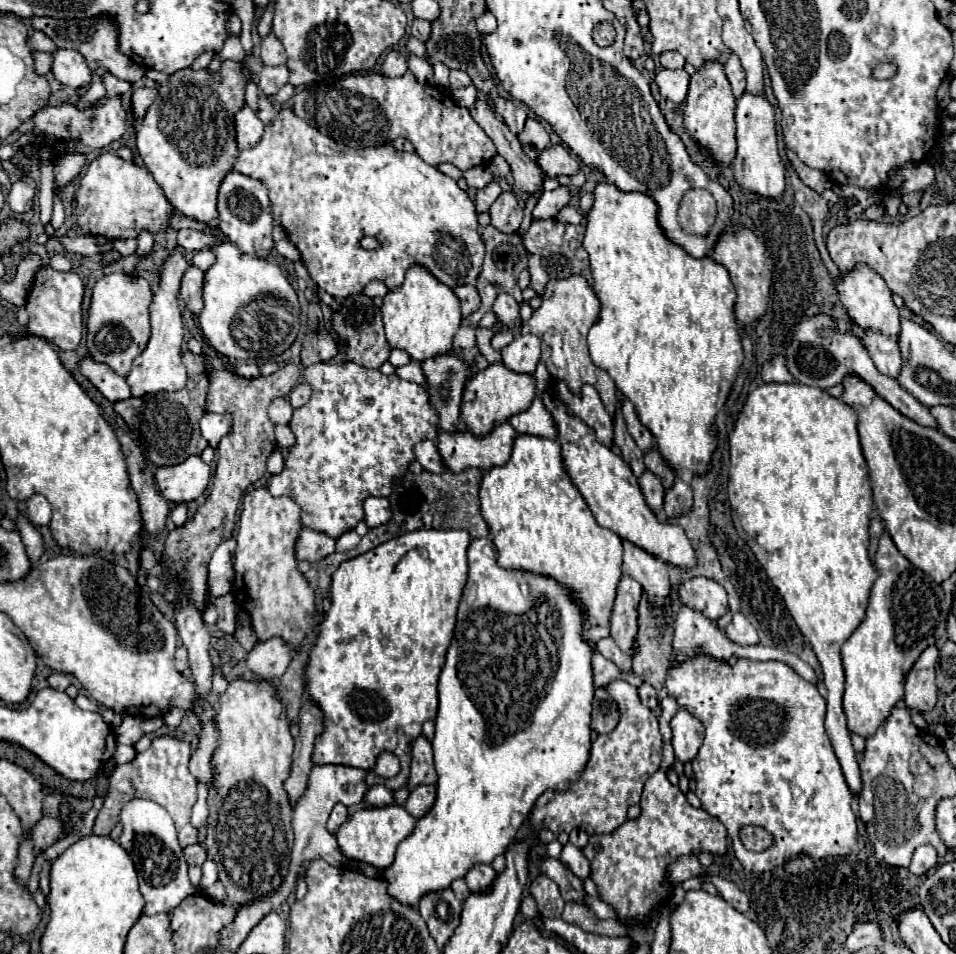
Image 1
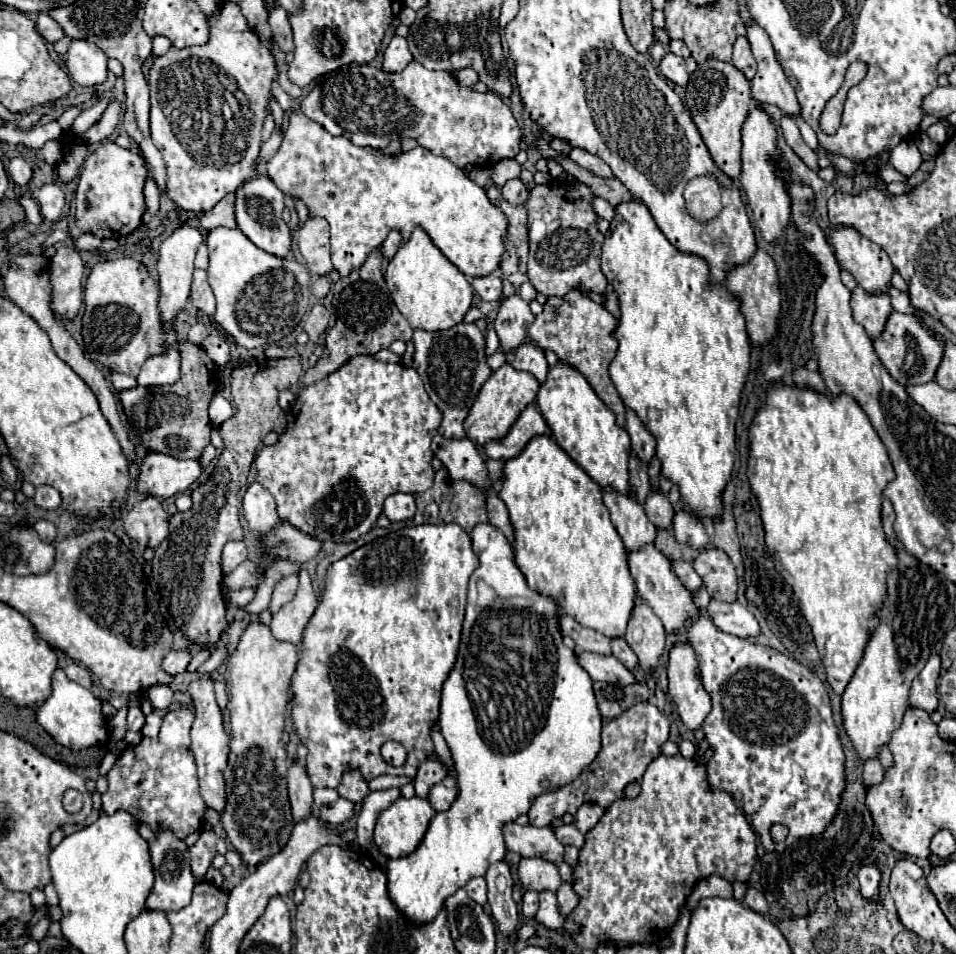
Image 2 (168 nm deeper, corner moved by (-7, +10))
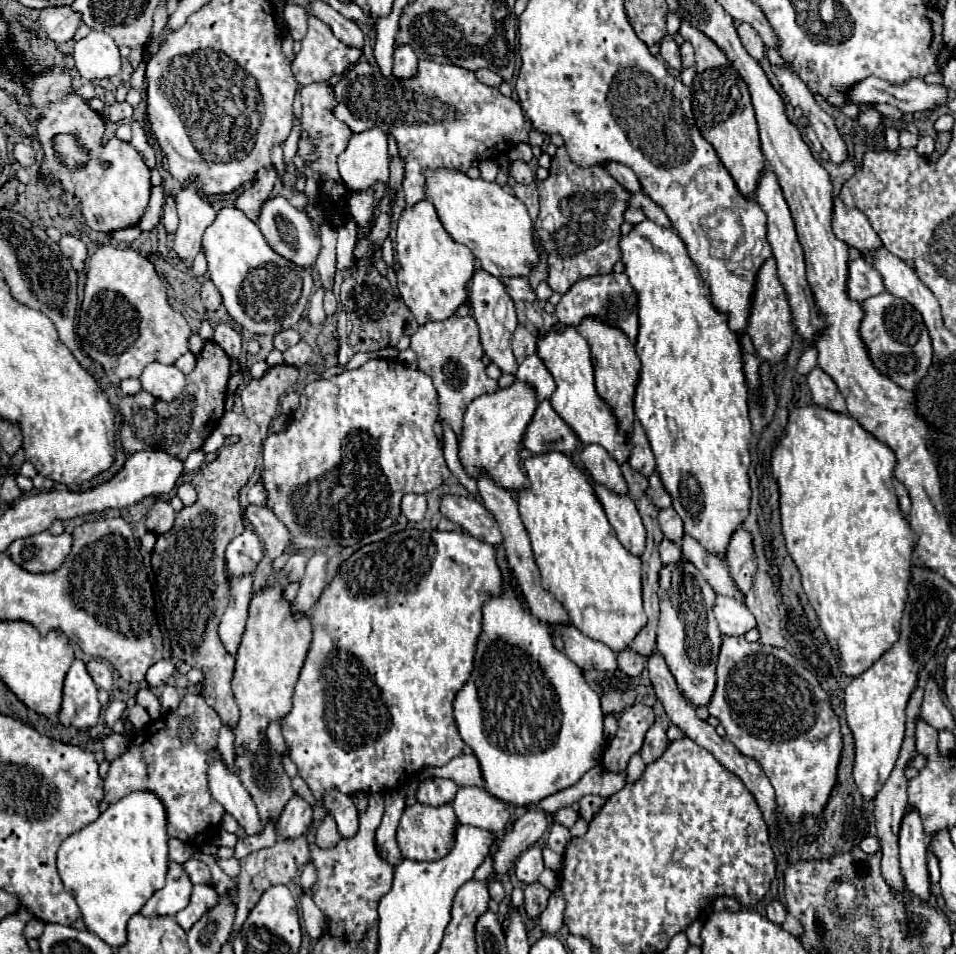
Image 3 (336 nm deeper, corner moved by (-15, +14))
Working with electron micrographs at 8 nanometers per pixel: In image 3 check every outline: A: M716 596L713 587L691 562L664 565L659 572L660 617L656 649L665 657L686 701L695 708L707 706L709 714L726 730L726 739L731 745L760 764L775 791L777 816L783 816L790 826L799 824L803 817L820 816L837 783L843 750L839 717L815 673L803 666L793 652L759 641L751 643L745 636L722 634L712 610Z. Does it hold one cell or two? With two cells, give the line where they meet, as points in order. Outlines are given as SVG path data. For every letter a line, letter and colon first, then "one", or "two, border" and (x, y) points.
A: two, border (722, 634), (715, 665), (715, 686), (708, 706)

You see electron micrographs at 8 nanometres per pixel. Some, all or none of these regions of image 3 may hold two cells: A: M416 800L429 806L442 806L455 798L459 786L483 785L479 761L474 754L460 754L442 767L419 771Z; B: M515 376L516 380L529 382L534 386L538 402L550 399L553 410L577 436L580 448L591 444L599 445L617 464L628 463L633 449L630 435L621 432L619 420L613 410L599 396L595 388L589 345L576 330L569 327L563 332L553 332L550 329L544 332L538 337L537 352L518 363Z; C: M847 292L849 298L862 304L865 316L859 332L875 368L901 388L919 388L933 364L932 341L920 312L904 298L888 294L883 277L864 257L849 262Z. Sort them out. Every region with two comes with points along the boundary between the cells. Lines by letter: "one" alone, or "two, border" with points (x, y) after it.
A: two, border (419, 781), (426, 777), (438, 776), (451, 779), (458, 786)
B: two, border (537, 351), (555, 384), (550, 398)
C: two, border (886, 292), (869, 297), (862, 305)

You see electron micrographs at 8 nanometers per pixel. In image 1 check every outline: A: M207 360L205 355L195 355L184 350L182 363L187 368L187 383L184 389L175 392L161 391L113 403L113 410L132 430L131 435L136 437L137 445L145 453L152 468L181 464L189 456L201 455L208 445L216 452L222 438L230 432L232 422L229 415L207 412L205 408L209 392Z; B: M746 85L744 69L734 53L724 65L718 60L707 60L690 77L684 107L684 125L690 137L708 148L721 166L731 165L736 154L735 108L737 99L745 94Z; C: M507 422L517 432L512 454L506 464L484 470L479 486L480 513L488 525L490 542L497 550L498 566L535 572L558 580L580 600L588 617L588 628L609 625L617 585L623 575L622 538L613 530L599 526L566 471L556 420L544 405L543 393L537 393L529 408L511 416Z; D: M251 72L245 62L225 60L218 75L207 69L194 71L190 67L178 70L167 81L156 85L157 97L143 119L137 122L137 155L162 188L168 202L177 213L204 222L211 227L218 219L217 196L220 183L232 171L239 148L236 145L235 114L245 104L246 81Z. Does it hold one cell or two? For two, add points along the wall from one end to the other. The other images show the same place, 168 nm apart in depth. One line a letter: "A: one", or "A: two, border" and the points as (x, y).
A: two, border (206, 412), (201, 416), (198, 424), (201, 435), (209, 444)
B: two, border (723, 65), (731, 94), (736, 99)
C: two, border (517, 435), (528, 433), (557, 440)
D: one

